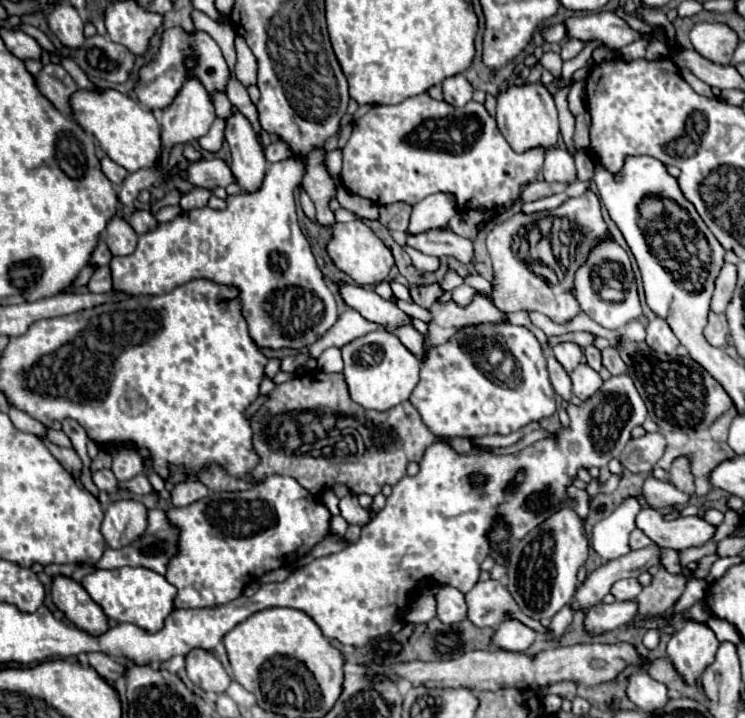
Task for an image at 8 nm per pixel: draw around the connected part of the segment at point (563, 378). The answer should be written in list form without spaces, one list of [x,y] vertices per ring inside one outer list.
[[[546,354],[546,364],[548,364],[548,372],[550,372],[550,382],[556,390],[556,394],[560,394],[566,402],[570,402],[572,386],[570,386],[568,374],[564,372],[564,368],[558,364],[558,360],[552,354]]]

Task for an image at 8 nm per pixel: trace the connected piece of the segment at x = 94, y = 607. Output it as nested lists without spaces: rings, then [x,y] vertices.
[[[56,576],[52,584],[52,600],[64,616],[76,624],[76,628],[84,628],[84,632],[92,632],[92,636],[100,636],[100,632],[108,632],[108,616],[104,610],[88,596],[88,592],[66,576]]]

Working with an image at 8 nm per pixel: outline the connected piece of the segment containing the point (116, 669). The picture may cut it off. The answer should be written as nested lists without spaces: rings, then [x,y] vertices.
[[[90,652],[88,662],[106,682],[116,682],[120,676],[124,676],[122,664],[110,656],[104,656],[104,652]]]

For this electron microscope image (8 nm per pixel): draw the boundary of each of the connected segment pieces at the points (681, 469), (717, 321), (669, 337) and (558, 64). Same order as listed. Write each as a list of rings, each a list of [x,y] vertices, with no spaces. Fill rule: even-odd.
[[[678,458],[670,470],[670,482],[682,492],[694,492],[694,482],[690,474],[690,464],[686,458]]]
[[[710,312],[708,326],[704,328],[704,336],[712,346],[724,346],[728,340],[728,322],[724,314]]]
[[[654,318],[648,326],[646,326],[646,344],[652,350],[658,352],[666,352],[672,354],[678,348],[678,338],[674,336],[672,328],[662,320],[662,318]]]
[[[544,52],[542,58],[538,60],[546,70],[550,70],[554,74],[554,78],[560,76],[560,68],[562,68],[562,58],[556,52]]]

